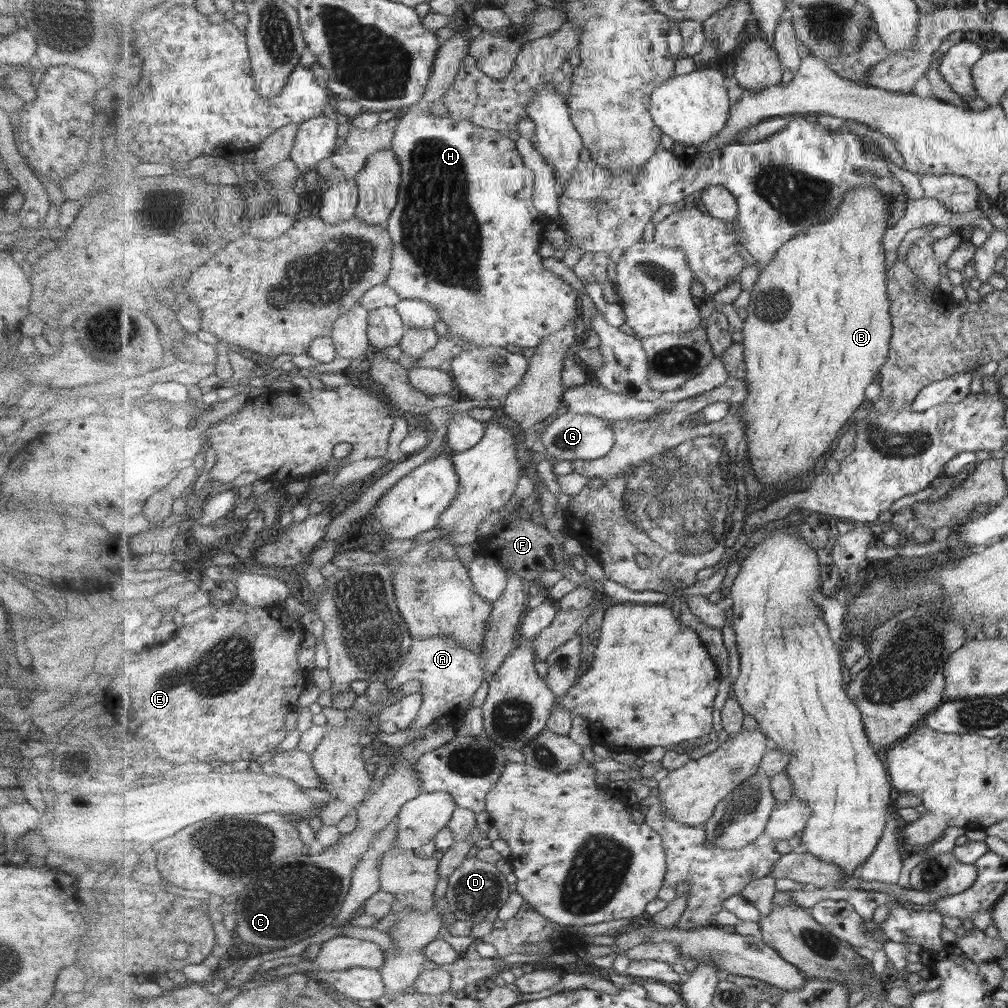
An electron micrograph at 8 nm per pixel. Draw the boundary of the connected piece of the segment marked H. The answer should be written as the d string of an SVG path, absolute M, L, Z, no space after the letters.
M468 34L459 35L451 37L439 48L428 92L417 104L411 107L411 111L400 118L399 125L397 125L392 149L397 153L399 163L401 163L402 185L399 189L399 202L386 224L386 228L393 237L393 268L391 268L385 283L391 289L395 289L401 299L417 299L431 303L435 309L439 309L439 320L445 322L448 331L459 335L465 341L471 341L472 346L495 345L505 348L507 344L512 344L519 346L521 349L535 348L549 334L561 331L573 320L579 320L581 300L578 300L579 292L571 286L571 283L561 278L561 276L557 276L555 272L547 270L543 264L544 258L539 257L539 254L537 254L540 244L539 239L543 238L545 224L550 220L535 206L535 172L525 164L515 140L511 140L504 132L481 128L473 124L473 122L469 122L469 120L457 121L450 116L440 117L432 113L432 106L443 102L448 90L455 83L459 70L461 70L463 59L467 54L470 54L471 43L472 39Z

